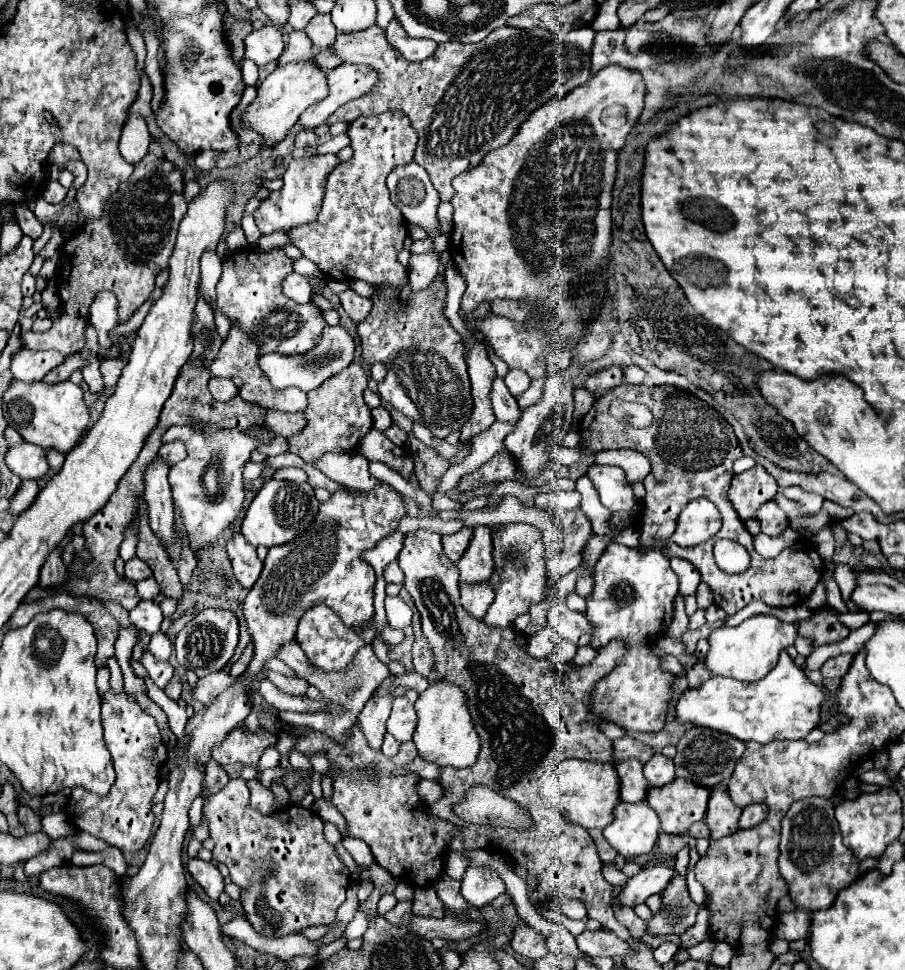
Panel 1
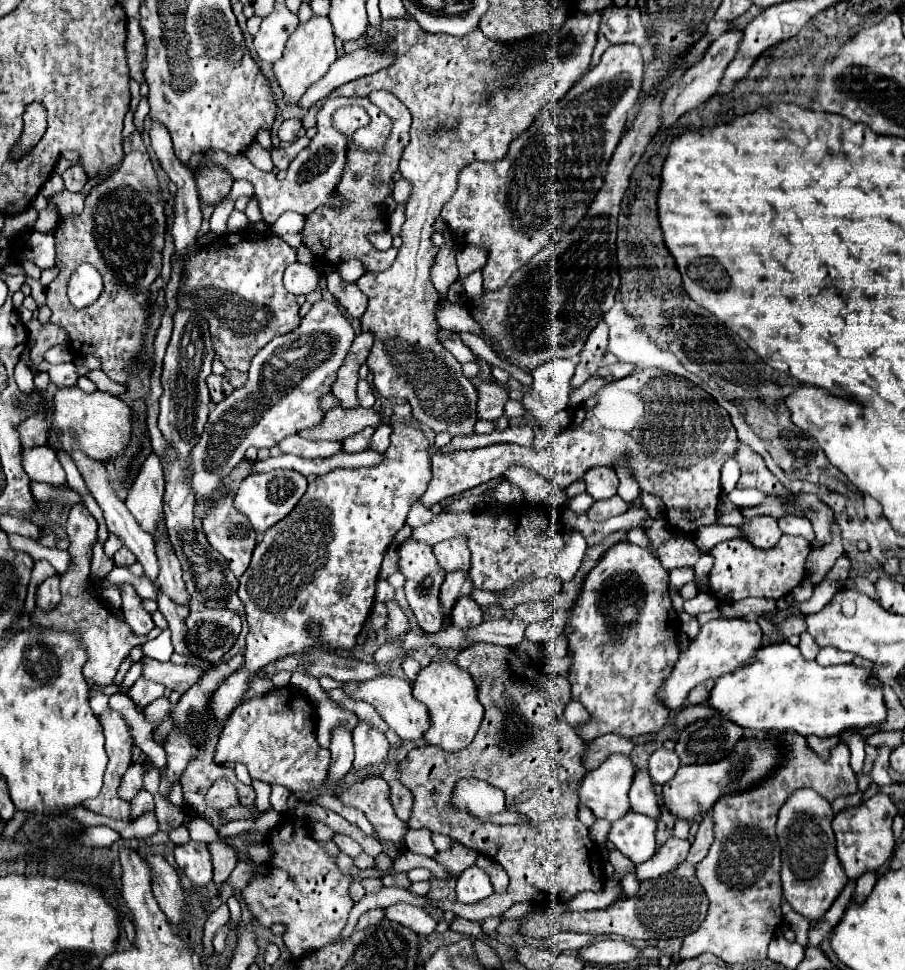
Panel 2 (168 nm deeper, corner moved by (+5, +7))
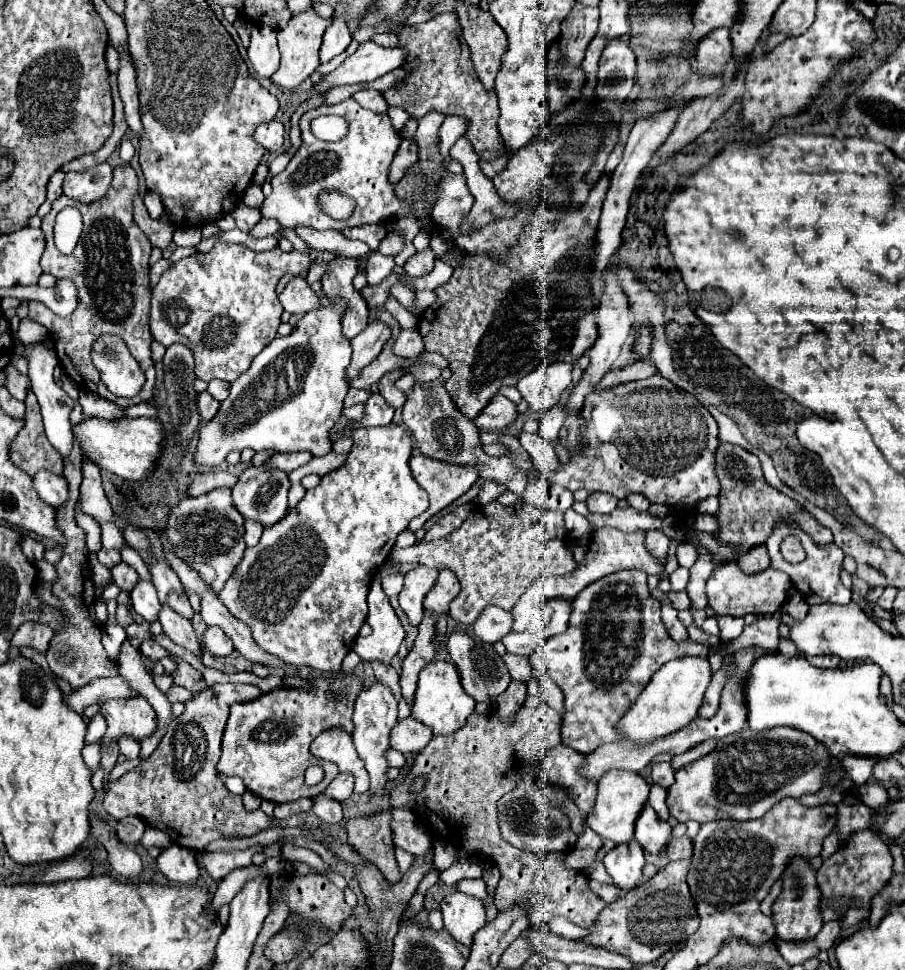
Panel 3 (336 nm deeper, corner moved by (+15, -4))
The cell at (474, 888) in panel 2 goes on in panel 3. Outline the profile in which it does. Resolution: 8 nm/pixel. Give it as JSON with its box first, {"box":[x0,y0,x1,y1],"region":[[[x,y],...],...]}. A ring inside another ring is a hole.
{"box":[440,891,486,947],"region":[[[460,891],[446,895],[440,903],[440,911],[444,919],[444,929],[466,947],[472,945],[474,933],[486,923],[486,911],[482,901]]]}

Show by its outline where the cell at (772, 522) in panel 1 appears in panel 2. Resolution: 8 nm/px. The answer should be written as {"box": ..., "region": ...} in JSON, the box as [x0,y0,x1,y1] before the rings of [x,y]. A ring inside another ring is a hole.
{"box":[742,516,782,548],"region":[[[754,516],[742,524],[742,530],[744,538],[756,548],[772,548],[782,536],[774,516]]]}

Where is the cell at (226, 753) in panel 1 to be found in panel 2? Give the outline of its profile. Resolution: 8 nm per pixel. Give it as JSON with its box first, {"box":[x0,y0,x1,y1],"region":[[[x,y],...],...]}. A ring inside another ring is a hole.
{"box":[214,686,330,792],"region":[[[294,686],[250,698],[228,716],[216,744],[214,760],[218,764],[242,762],[252,778],[268,784],[282,784],[290,792],[314,790],[326,780],[330,764],[330,752],[322,750],[314,740],[314,714],[314,706]]]}

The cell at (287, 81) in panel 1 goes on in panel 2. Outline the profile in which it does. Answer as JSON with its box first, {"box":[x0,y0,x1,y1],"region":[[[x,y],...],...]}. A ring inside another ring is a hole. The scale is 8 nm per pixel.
{"box":[272,16,338,106],"region":[[[312,16],[308,22],[298,24],[296,32],[288,38],[282,58],[272,64],[274,76],[284,94],[284,102],[294,106],[304,96],[304,92],[310,88],[310,84],[316,84],[318,80],[324,78],[324,74],[328,72],[328,68],[332,66],[336,58],[338,54],[334,46],[334,32],[326,16]]]}

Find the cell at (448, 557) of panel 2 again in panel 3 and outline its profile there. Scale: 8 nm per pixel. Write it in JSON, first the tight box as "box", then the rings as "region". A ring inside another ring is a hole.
{"box":[424,571,460,615],"region":[[[440,571],[438,581],[436,581],[436,587],[424,599],[424,609],[432,611],[434,615],[448,613],[450,601],[458,593],[460,593],[460,583],[458,583],[456,575],[452,575],[450,571]]]}

